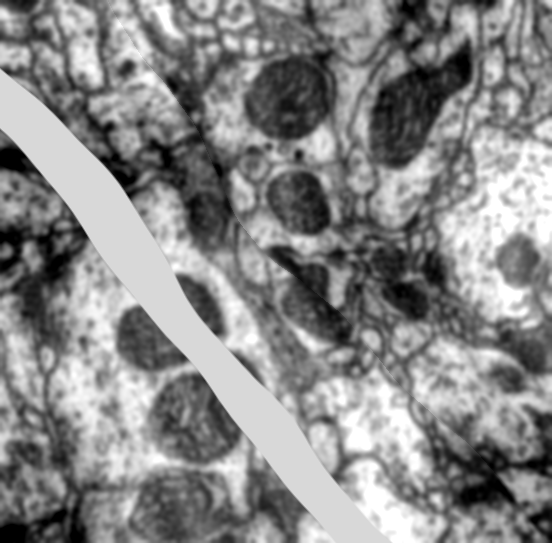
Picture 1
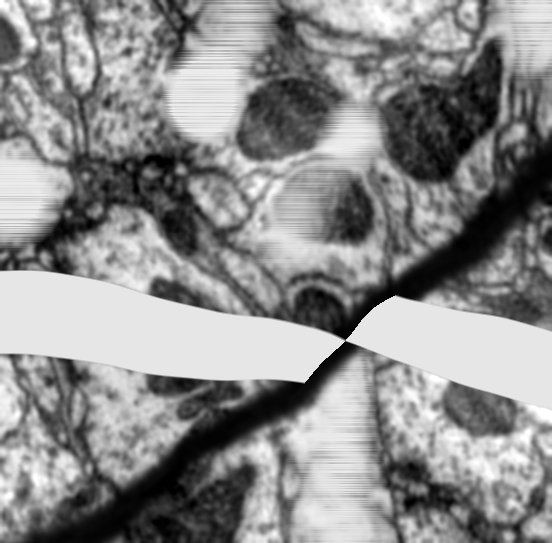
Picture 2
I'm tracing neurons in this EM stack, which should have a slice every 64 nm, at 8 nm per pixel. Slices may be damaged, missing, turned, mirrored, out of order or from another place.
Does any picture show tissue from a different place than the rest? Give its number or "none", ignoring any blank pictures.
none

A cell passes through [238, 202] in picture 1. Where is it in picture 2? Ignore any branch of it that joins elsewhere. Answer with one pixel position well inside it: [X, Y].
[217, 198]

